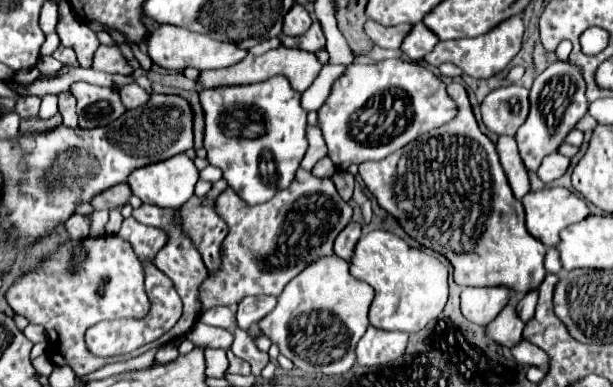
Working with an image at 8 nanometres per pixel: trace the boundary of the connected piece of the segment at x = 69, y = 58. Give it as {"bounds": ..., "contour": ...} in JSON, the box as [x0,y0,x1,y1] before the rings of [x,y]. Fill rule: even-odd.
{"bounds":[52,46,78,66],"contour":[[[60,46],[54,54],[52,54],[56,60],[60,60],[60,62],[64,62],[64,64],[72,64],[72,66],[78,66],[78,62],[76,62],[76,54],[74,54],[74,50],[72,48],[66,48],[66,46]]]}

